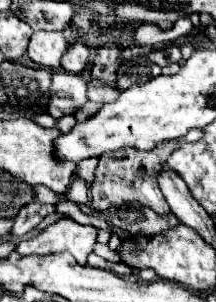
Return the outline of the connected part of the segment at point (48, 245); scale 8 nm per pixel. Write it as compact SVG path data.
M65 218L51 224L47 230L21 240L17 252L45 256L45 254L67 250L81 266L85 266L87 256L93 252L95 242L97 242L97 228L81 226L75 220Z

